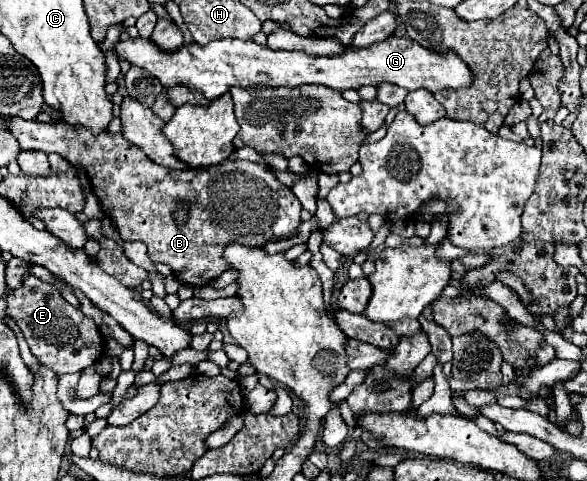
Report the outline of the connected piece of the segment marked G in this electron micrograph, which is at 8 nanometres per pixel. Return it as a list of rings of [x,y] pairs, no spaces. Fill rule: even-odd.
[[[389,37],[381,41],[381,45],[371,45],[369,49],[353,49],[347,47],[343,55],[333,57],[313,57],[303,51],[273,51],[269,47],[257,45],[255,41],[233,41],[221,39],[211,41],[209,45],[183,45],[177,53],[161,53],[153,49],[149,39],[127,39],[119,41],[115,47],[117,55],[131,61],[151,75],[155,75],[165,87],[183,83],[191,89],[201,91],[207,99],[221,97],[229,87],[297,87],[305,83],[317,83],[331,89],[357,89],[361,85],[379,85],[379,83],[393,83],[405,87],[407,91],[413,89],[457,89],[469,87],[475,81],[473,69],[453,51],[437,53],[433,49],[421,47],[413,39]]]

